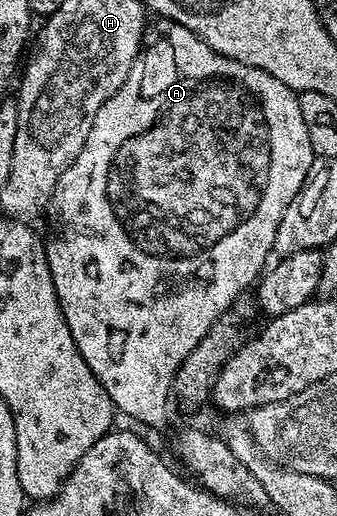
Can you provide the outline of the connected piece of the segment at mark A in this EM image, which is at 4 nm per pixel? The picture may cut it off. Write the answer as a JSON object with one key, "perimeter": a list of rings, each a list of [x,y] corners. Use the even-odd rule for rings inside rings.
{"perimeter":[[[160,21],[157,24],[156,36],[147,40],[118,93],[114,93],[114,97],[110,97],[110,101],[98,109],[86,137],[86,145],[82,145],[82,153],[78,153],[62,177],[58,177],[52,201],[46,208],[48,235],[46,234],[44,252],[60,308],[74,337],[74,345],[78,345],[78,353],[82,353],[94,377],[98,377],[102,389],[106,389],[113,408],[119,414],[121,411],[122,414],[137,419],[144,427],[160,429],[168,419],[168,399],[170,403],[173,394],[172,382],[176,379],[182,361],[186,361],[186,357],[190,357],[190,349],[194,349],[194,345],[206,337],[210,325],[214,325],[214,321],[231,308],[228,306],[248,286],[251,288],[259,280],[269,262],[268,255],[273,254],[278,221],[282,221],[282,213],[286,213],[290,201],[294,201],[304,187],[314,156],[310,133],[306,133],[306,121],[302,121],[297,92],[291,91],[282,85],[282,81],[270,77],[270,73],[262,69],[219,55],[213,47],[206,45],[193,31],[180,23]]]}

